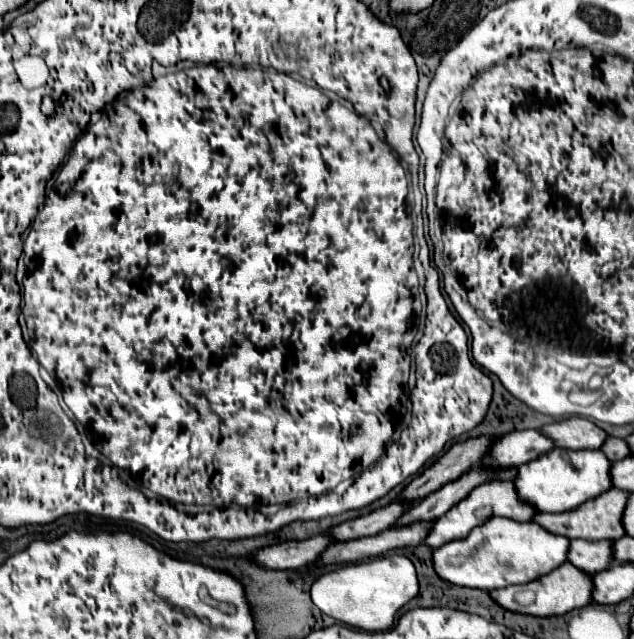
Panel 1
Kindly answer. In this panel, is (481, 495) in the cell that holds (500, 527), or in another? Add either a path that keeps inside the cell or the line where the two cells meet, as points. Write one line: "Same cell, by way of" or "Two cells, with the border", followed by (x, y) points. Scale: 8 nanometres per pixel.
Two cells, with the border (432, 550), (442, 547), (445, 543), (449, 543), (449, 541), (465, 539), (477, 525), (482, 525), (491, 517), (506, 517), (518, 522), (531, 520)

